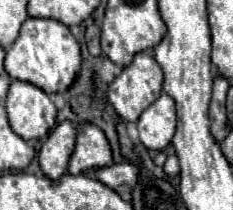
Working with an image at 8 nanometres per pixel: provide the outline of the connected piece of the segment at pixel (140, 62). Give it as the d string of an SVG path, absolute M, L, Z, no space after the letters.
M137 53L133 63L107 87L107 101L123 121L137 121L161 95L161 67L147 53Z

